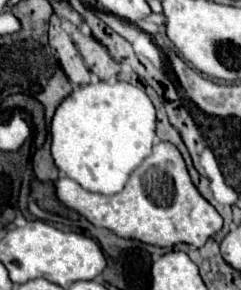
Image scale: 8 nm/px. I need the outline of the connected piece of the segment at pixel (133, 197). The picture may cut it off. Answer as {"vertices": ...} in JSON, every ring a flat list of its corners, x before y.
{"vertices":[[168,141,154,145,152,155,142,161,142,165,130,175,126,187,116,195,106,197,90,193,68,177,56,181,56,195,66,207,84,215,92,225,104,227,118,237,136,239,164,249,172,249,176,243,202,247,210,235,222,229,220,213,192,185,180,151]]}

